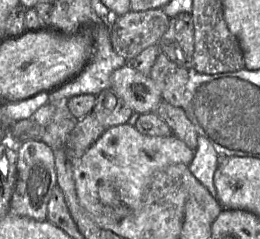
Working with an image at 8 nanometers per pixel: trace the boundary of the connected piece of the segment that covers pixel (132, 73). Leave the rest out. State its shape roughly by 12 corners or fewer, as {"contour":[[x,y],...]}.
{"contour":[[131,64],[112,74],[110,88],[134,115],[163,102],[153,79]]}

